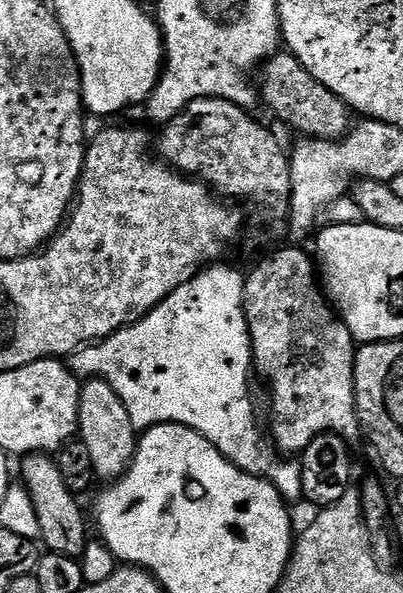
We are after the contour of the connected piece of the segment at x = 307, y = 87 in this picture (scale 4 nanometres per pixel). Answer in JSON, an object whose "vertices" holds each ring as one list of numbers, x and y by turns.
{"vertices":[[282,50,270,57,261,65,262,84,260,80,260,96,266,104,287,124,290,128,302,132,303,137,313,138,315,140,340,140,352,127,352,109,343,102,339,96,332,94,332,90,328,90,328,86,324,86,320,82,316,82,316,78,312,78,312,74,308,74,308,70,304,70,304,66,289,51]]}

